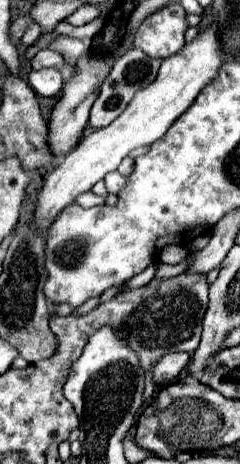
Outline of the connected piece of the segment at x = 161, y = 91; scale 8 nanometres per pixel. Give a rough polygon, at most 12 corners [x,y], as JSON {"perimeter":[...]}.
{"perimeter":[[216,26],[164,60],[38,194],[46,232],[130,150],[160,140],[218,74]]}

